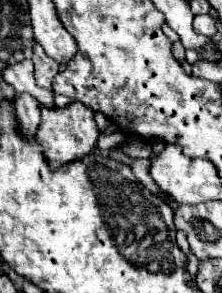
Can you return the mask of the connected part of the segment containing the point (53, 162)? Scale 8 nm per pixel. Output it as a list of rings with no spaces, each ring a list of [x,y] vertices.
[[[73,101],[71,105],[67,105],[63,109],[41,107],[41,125],[37,129],[35,141],[43,147],[43,155],[45,155],[51,169],[59,169],[65,163],[77,161],[95,149],[99,129],[97,129],[93,115],[95,113],[79,101]]]

